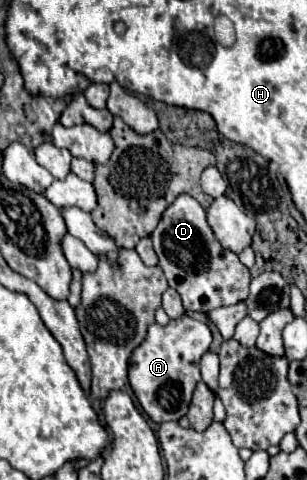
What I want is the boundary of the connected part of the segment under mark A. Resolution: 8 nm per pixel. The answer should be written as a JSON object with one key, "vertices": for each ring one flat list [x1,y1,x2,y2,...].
{"vertices":[[183,315,181,319,171,319,165,327,153,323,145,341,133,351,129,359,129,383,139,399,145,413,155,423,179,421,187,415,193,391,201,381,199,361,209,351,213,335,207,323]]}

